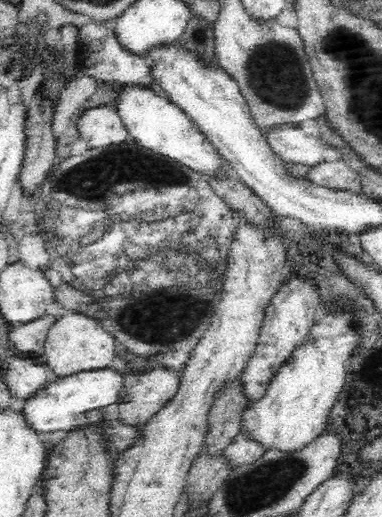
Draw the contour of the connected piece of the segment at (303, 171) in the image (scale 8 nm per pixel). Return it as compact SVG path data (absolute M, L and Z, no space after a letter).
M342 158L330 162L319 162L311 167L299 162L283 161L283 164L291 176L306 178L319 186L332 187L333 190L362 190L357 171L351 169L347 161Z

